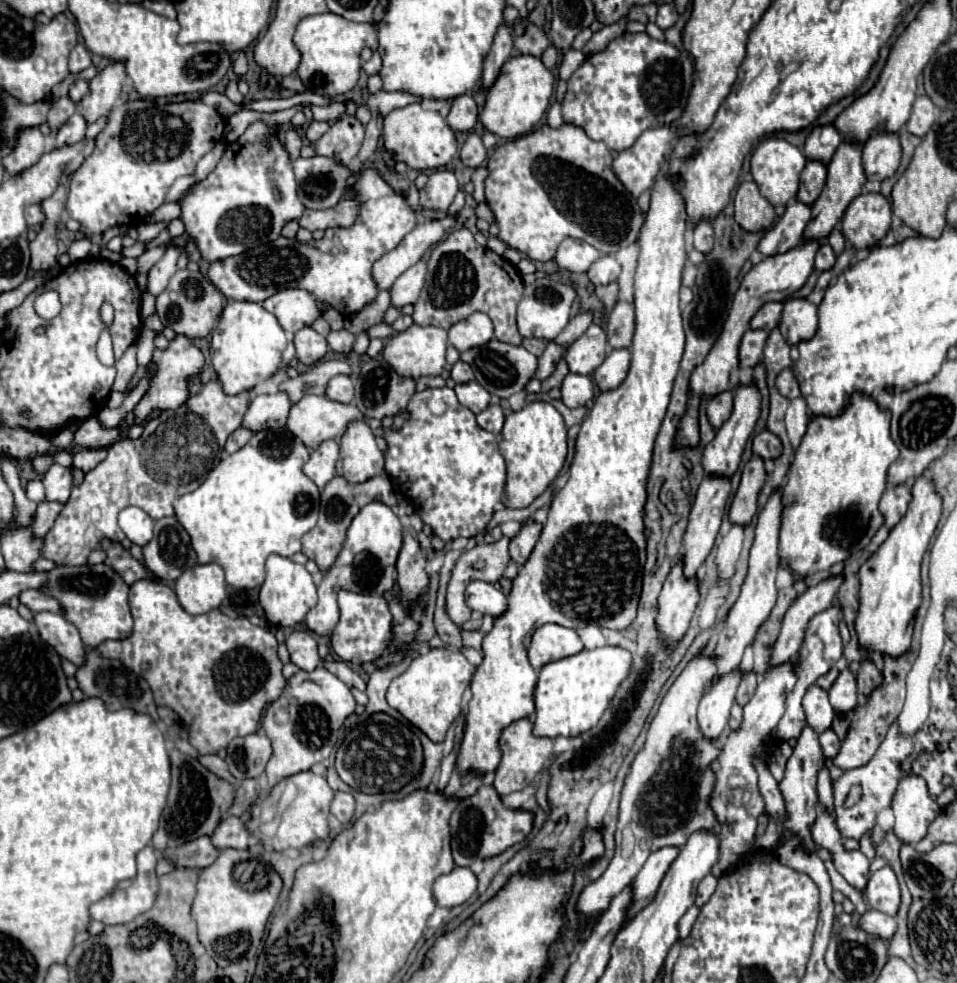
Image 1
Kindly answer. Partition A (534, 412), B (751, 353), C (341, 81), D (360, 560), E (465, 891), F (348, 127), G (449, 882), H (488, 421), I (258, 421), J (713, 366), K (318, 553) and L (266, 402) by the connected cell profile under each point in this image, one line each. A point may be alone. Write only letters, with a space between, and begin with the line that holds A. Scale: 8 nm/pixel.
A
B
C
D
E G
F
H
I L
J
K

